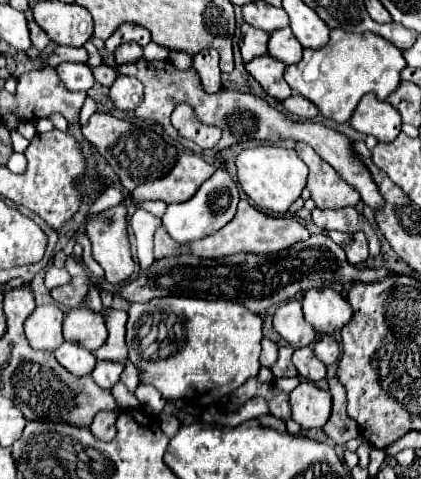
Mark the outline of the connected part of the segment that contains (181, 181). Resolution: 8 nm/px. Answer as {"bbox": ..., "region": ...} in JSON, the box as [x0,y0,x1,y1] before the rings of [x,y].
{"bbox":[131,153,215,203],"region":[[[179,153],[179,163],[175,163],[167,175],[137,185],[131,191],[131,199],[133,203],[155,199],[161,199],[165,203],[183,203],[195,195],[199,185],[209,179],[213,171],[215,167],[205,163],[201,157],[193,153]]]}

